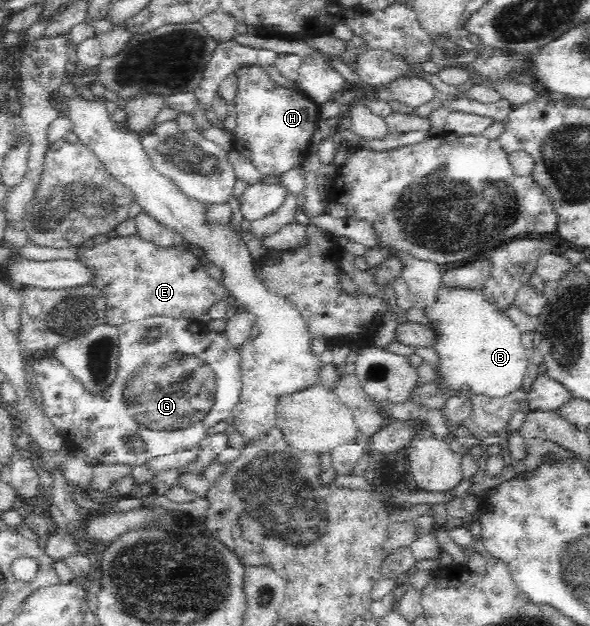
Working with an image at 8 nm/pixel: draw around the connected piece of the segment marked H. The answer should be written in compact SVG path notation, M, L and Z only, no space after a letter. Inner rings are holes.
M244 66L237 70L237 75L238 88L234 102L238 116L235 129L232 131L232 148L242 156L249 158L265 176L282 175L298 163L302 163L307 156L312 133L317 128L316 121L320 118L320 108L296 88L285 89L278 85L263 67Z

